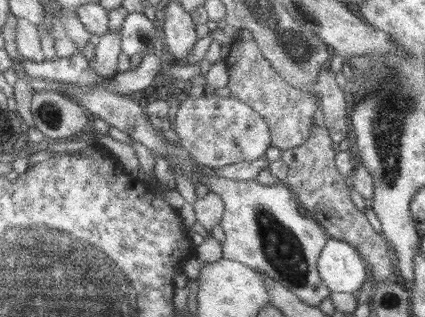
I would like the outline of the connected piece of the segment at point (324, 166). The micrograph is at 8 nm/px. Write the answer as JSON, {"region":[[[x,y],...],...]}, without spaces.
{"region":[[[313,123],[305,144],[281,151],[280,159],[288,166],[288,173],[282,183],[295,195],[303,213],[319,223],[327,236],[344,240],[357,249],[376,281],[397,280],[391,246],[382,234],[371,227],[365,213],[351,200],[346,178],[335,165],[337,150],[331,147],[331,143],[329,131]]]}

